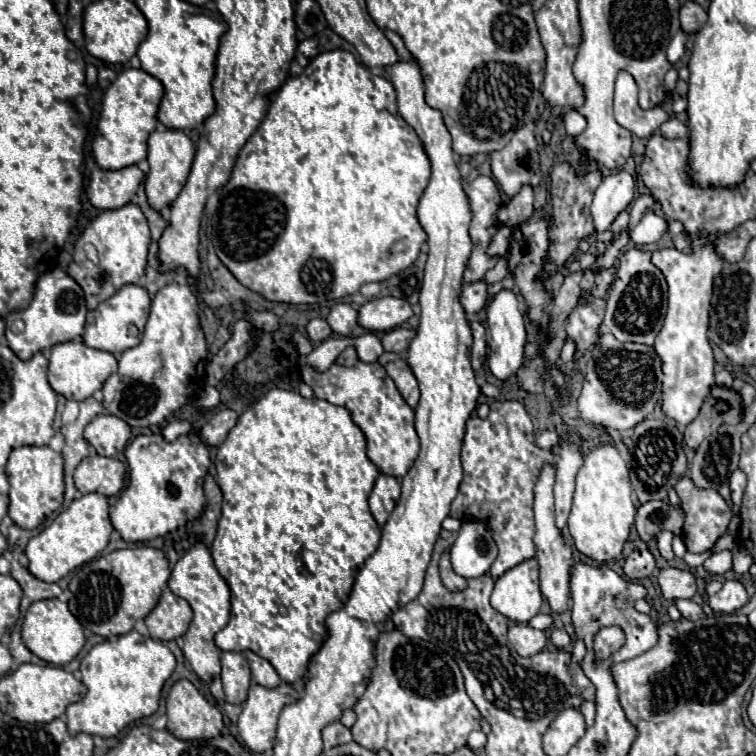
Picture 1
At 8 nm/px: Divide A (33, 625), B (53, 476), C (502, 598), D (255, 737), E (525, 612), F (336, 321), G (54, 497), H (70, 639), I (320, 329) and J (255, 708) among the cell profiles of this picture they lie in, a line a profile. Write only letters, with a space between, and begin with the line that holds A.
A H
B G
C E
D J
F
I

